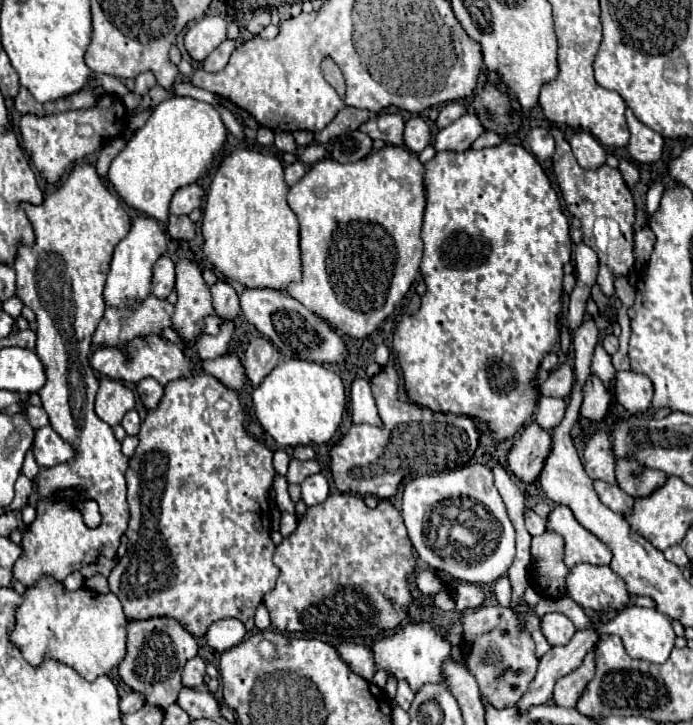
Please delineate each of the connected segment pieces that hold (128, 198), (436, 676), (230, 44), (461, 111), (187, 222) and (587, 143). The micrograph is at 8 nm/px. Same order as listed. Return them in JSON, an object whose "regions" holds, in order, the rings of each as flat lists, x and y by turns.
{"regions":[[[173,97,159,103,145,123,111,161,109,181,117,195,135,211,161,223,169,217,169,201,173,193,185,185,199,181,227,139,227,127,219,111,191,97]],[[407,621,395,635,373,641,373,659,377,669,385,669,387,673,395,673,395,679,405,679,413,691,417,691,423,683,441,683,445,681,441,675,441,663,449,657,451,645,437,633,437,627,429,621]],[[225,39,207,59,205,59,205,63,203,63,203,69,205,71,209,71,209,73,215,73,215,71,221,71,225,65,227,65,227,61,229,61,229,57,231,57,231,53,233,53,233,49,237,47,237,41,233,41,233,39]],[[457,101,447,103,447,105,443,105,443,107,441,107,441,111,439,111,437,127,439,127,439,129,443,129,443,127,447,127,449,123,453,123,455,119,459,119,459,117,461,117,461,115,465,115,465,113,467,113,465,105,461,105,461,103,457,103]],[[171,215,167,221,167,231,171,239,177,239,177,241,191,241,195,237,195,225,187,215,183,217]],[[575,133,569,145,583,169,597,169,605,163,607,153,591,133]]]}

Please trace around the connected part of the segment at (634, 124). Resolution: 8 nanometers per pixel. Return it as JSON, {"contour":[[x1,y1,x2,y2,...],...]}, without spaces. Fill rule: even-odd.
{"contour":[[627,109,625,117,627,117,629,133,631,133,631,139,629,139,629,145,627,145,629,155,631,155,635,161,641,161,641,163,659,161,661,155,663,155,665,139,663,139,659,133,655,133,653,129,649,129,647,125,643,125,643,123,633,115,631,109]]}

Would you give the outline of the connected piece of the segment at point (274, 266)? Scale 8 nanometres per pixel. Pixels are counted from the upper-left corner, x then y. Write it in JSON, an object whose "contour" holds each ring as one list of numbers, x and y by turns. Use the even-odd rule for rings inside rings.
{"contour":[[239,149,235,151,231,157,225,157,211,181,211,187,209,187,209,193,207,193,207,203,205,203,205,209,203,209,203,239,205,239,205,245,203,245,203,253,207,257,207,261,213,265,213,269,233,281,239,281,243,283,245,287,249,289,277,289,277,291,285,291,293,281,301,281,301,257,299,257,299,223,295,221,295,213,291,213,289,205,287,205,287,191,289,187,285,185,285,179,283,179,283,163,277,159,277,157,267,157,267,155,261,155,257,151,249,151,249,149]]}

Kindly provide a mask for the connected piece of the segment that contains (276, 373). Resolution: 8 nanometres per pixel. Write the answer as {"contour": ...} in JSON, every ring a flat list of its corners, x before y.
{"contour":[[285,359,253,391,253,411,267,435,281,447,321,445,337,431,345,411,345,389,341,377,321,363]]}

